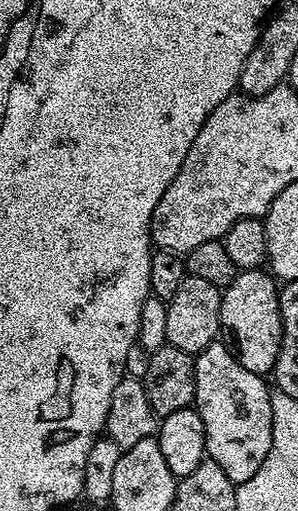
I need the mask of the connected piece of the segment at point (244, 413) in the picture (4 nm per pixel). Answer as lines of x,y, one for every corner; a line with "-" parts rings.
223,341
211,343
202,349
196,360
196,412
202,417
202,425
206,425
207,458
218,461
222,473
230,477
232,483
250,481
258,469
262,469
262,461
266,461
266,453
270,453
272,444
272,391
267,387
265,376
250,373
234,357
234,353

